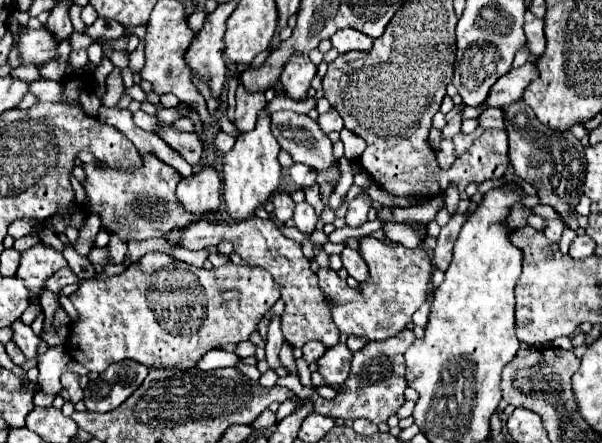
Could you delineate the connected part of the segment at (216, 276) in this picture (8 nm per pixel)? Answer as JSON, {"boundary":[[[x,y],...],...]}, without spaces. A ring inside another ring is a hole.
{"boundary":[[[148,252],[138,262],[128,266],[120,276],[106,280],[96,280],[96,278],[82,280],[80,288],[72,292],[68,298],[80,316],[76,324],[70,326],[70,338],[66,350],[78,364],[86,366],[90,372],[100,374],[112,362],[120,362],[124,358],[136,360],[148,368],[186,370],[194,368],[198,360],[214,348],[222,348],[230,342],[238,344],[242,340],[248,340],[258,320],[280,298],[280,288],[264,268],[248,268],[227,262],[220,268],[204,270],[178,262],[168,254]],[[230,288],[238,288],[240,298],[224,300],[222,292]]]}

